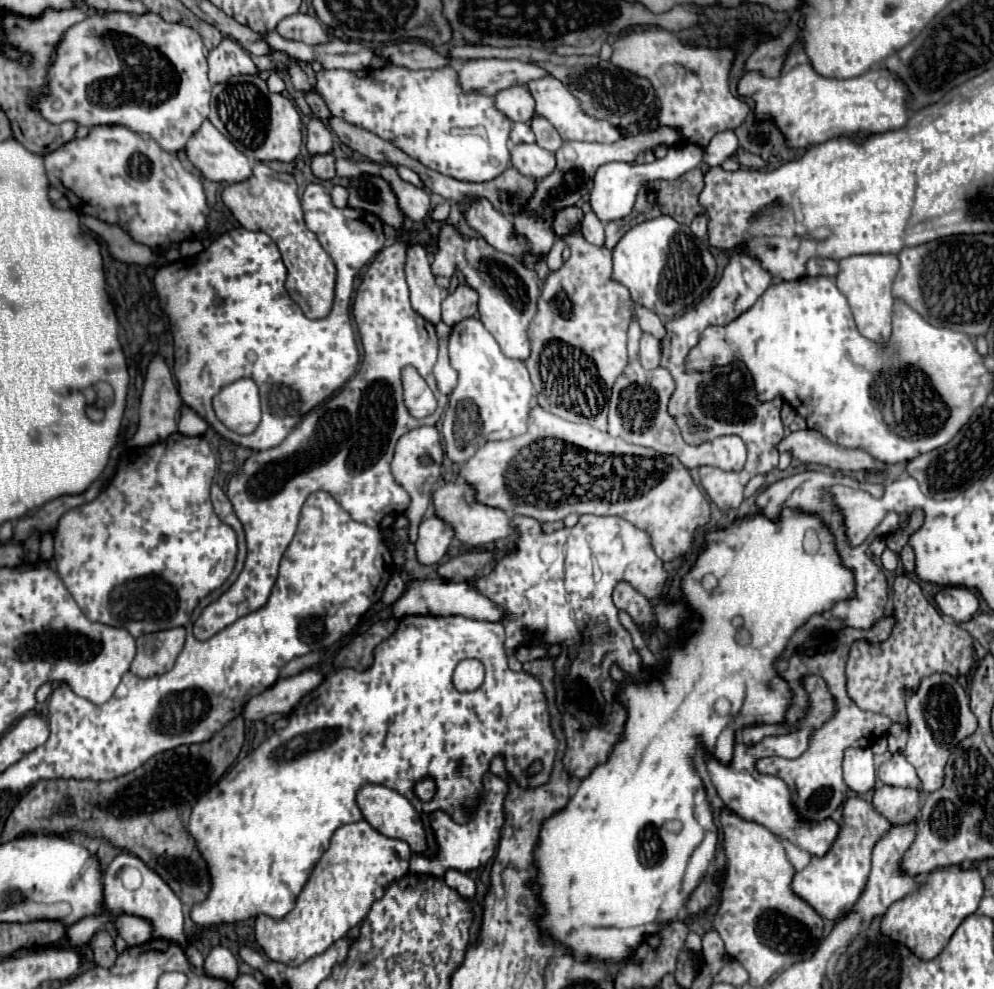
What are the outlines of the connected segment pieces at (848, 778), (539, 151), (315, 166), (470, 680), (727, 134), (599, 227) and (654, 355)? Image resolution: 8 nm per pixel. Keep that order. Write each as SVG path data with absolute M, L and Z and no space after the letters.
M847 748L843 758L843 780L857 794L869 792L875 786L873 752L865 752L861 748Z
M537 144L513 146L511 148L511 160L513 160L513 166L521 174L531 176L535 180L543 180L557 166L555 154L551 154L549 150L537 146Z
M321 154L321 156L313 156L311 162L311 172L317 180L333 180L337 176L335 170L335 156L333 154Z
M463 660L457 664L455 674L453 674L453 686L459 692L469 692L469 690L477 690L481 686L485 668L479 660Z
M721 130L717 132L717 136L713 136L713 140L705 146L705 164L709 166L719 166L723 164L727 158L735 156L739 148L739 142L737 142L737 136L735 136L735 130Z
M587 212L583 222L581 222L581 234L585 236L585 240L589 240L589 244L597 244L603 246L605 244L605 230L603 230L603 222L593 214Z
M649 332L641 334L641 346L639 346L639 360L647 370L659 368L661 364L661 342L651 336Z

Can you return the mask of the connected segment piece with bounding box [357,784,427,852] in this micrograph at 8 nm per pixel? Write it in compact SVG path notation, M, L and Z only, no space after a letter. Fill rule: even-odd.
M365 784L359 792L357 792L357 804L359 810L363 814L363 818L381 834L389 836L389 838L399 838L405 840L411 850L415 852L423 852L427 848L425 844L425 830L423 830L423 822L419 812L411 806L411 802L407 798L403 798L399 792L381 786L381 784Z

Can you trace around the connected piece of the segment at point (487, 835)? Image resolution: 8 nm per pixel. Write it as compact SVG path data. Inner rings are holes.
M487 772L483 776L483 792L477 800L477 806L473 808L473 816L465 824L455 822L443 810L435 810L431 814L431 828L435 830L435 840L439 846L437 854L433 858L427 858L423 854L413 854L411 864L409 864L409 872L443 876L449 868L455 868L459 872L469 872L469 870L475 870L475 868L487 864L495 856L497 842L501 838L501 828L505 824L505 814L503 814L505 794L507 794L507 784L499 776Z

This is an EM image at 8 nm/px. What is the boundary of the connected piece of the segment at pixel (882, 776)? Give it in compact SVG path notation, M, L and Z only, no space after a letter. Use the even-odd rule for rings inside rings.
M895 752L889 760L879 766L877 778L899 788L921 788L921 780L917 780L915 768L905 760L901 752Z

